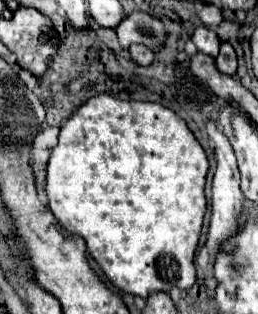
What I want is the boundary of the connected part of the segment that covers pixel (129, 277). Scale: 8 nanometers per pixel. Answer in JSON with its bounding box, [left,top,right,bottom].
[47,94,209,298]

